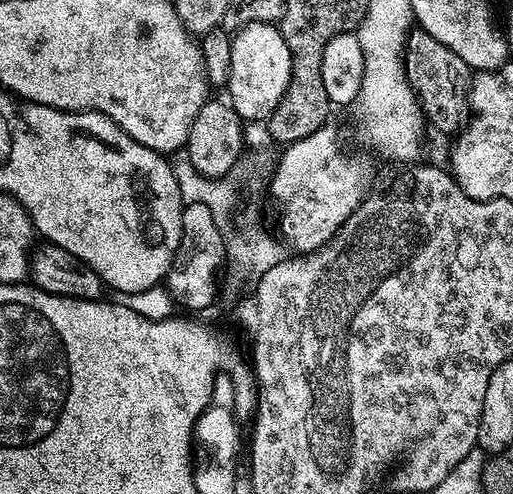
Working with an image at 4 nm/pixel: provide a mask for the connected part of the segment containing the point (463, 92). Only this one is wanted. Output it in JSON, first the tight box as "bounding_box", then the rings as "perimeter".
{"bounding_box":[406,32,472,134],"perimeter":[[[413,32],[408,39],[406,77],[410,80],[422,107],[422,116],[434,129],[442,133],[461,134],[470,119],[470,79],[472,70],[456,51],[448,51],[444,43],[436,43],[432,35]]]}

